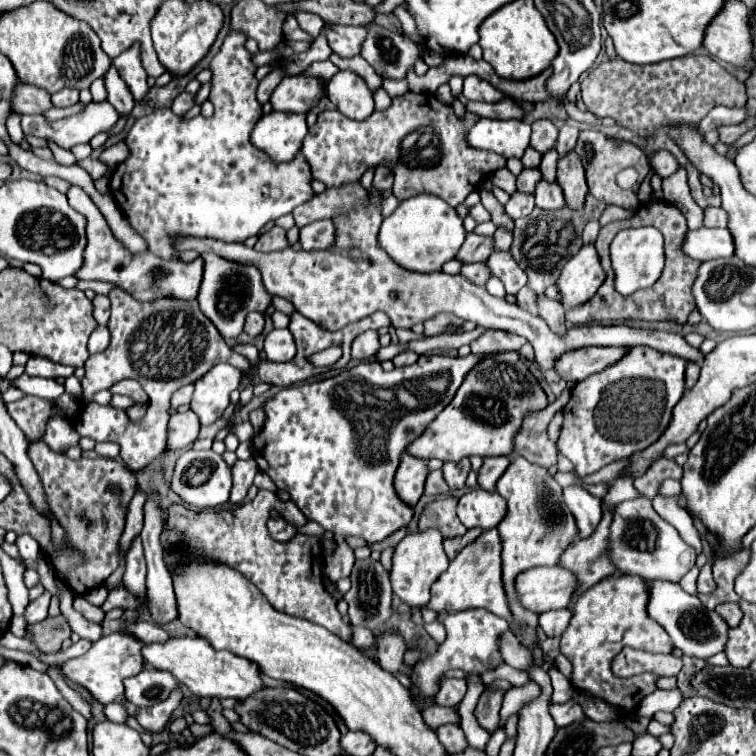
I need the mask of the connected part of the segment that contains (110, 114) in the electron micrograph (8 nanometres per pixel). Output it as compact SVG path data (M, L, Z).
M108 100L90 102L82 112L62 118L58 122L46 124L44 116L22 116L24 134L38 138L52 138L58 146L70 150L76 144L88 144L96 134L108 132L118 120L114 106Z

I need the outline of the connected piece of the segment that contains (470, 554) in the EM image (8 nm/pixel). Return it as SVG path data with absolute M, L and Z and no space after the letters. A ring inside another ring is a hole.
M498 530L482 532L472 544L468 544L452 562L450 568L438 578L434 584L434 592L428 608L442 612L460 612L468 608L486 608L510 622L510 630L514 632L514 620L510 620L510 610L506 604L506 592L502 588L502 562L500 562L502 540Z

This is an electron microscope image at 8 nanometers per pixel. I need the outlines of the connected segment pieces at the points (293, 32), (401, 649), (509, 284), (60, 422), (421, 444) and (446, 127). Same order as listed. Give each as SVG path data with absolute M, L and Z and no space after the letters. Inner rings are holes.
M288 16L286 24L284 24L284 36L288 40L302 40L302 42L314 42L314 38L310 34L306 34L302 28L300 28L297 20L294 20L294 16Z
M382 632L378 636L380 666L388 672L402 672L410 676L410 668L404 666L402 656L406 652L406 640L398 632Z
M492 252L488 258L488 268L504 282L506 292L512 296L516 296L518 290L526 284L526 272L514 262L510 252Z
M52 416L46 424L46 432L42 440L54 450L54 452L64 452L68 446L78 444L80 436L74 430L74 426L64 418L64 416Z
M518 352L484 356L466 374L466 380L446 410L438 414L434 424L430 424L420 440L414 440L406 452L422 456L422 460L440 458L444 462L460 462L470 456L510 456L514 452L514 436L518 434L524 416L540 412L546 406L546 392Z
M408 90L402 96L394 96L388 110L374 112L360 122L350 120L342 112L320 112L318 122L308 128L302 154L310 160L314 178L322 180L326 186L358 182L368 168L382 164L394 174L392 192L398 200L430 192L442 196L456 208L472 190L478 188L480 182L506 166L504 156L472 150L468 146L466 136L478 118L480 116L472 112L458 118L452 106L442 104L434 94Z

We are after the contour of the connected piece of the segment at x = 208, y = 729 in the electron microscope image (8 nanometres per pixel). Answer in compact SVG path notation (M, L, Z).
M187 714L185 716L186 722L188 724L188 727L190 728L190 731L192 732L193 735L197 737L203 737L204 735L208 735L214 732L214 728L212 727L211 724L206 724L206 725L200 725L196 724L190 714Z

